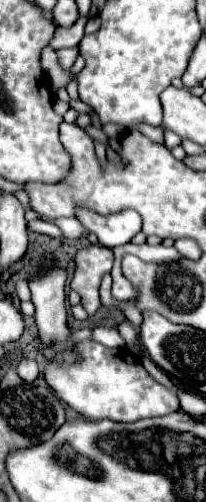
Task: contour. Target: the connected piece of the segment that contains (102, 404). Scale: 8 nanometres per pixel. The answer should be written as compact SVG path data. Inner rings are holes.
M80 341L76 343L76 349L82 355L82 363L60 365L46 361L44 379L56 395L82 417L92 421L112 419L116 423L134 423L180 409L178 395L154 381L154 377L142 367L140 359L128 349L108 349L96 341Z

